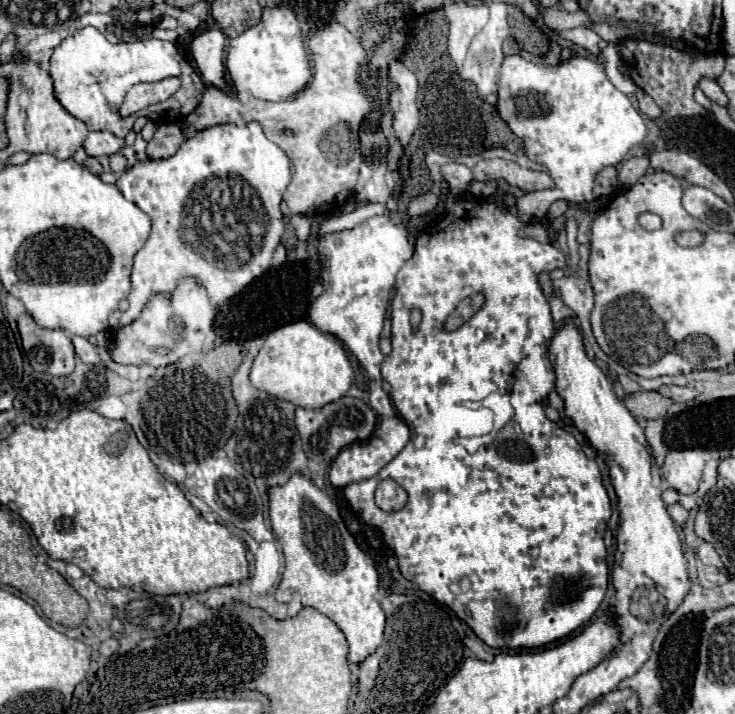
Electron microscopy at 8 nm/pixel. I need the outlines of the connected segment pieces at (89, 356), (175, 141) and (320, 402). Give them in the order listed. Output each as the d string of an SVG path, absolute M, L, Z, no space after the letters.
M72 337L72 343L74 343L74 349L76 349L76 355L78 355L84 363L102 365L96 347L94 347L86 337Z
M162 123L158 127L158 131L154 133L152 141L148 143L148 157L150 159L164 159L164 157L172 157L180 145L186 141L186 135L182 133L182 129L174 123Z
M296 321L272 331L250 371L250 381L256 389L306 409L318 409L338 401L350 389L352 379L354 371L344 345L334 335L318 331L308 321Z

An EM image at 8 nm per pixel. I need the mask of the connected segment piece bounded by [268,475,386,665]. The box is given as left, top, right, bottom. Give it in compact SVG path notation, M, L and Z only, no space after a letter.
M292 475L288 483L272 487L268 491L270 495L270 521L272 521L272 531L276 539L282 545L284 551L284 573L282 581L276 589L276 599L280 603L290 603L292 597L298 593L300 601L304 607L312 607L326 617L330 617L346 635L346 641L350 645L348 661L352 665L360 665L368 655L372 655L382 639L384 639L384 611L380 603L376 601L376 591L378 591L378 573L374 567L374 561L356 545L354 537L348 533L338 505L322 493L310 479L304 475Z

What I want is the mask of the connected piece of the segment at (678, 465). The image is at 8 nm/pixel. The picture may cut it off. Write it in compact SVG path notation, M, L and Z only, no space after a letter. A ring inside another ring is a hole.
M700 449L670 451L666 455L664 465L660 467L660 473L668 481L670 489L682 495L692 495L698 491L702 471L704 471L704 459Z

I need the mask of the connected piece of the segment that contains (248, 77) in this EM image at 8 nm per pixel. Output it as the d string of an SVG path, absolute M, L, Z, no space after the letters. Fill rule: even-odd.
M286 6L264 7L258 25L230 39L226 71L230 85L234 87L238 99L244 103L250 99L286 101L288 97L306 89L312 79L312 63L302 41L302 23L292 9Z

